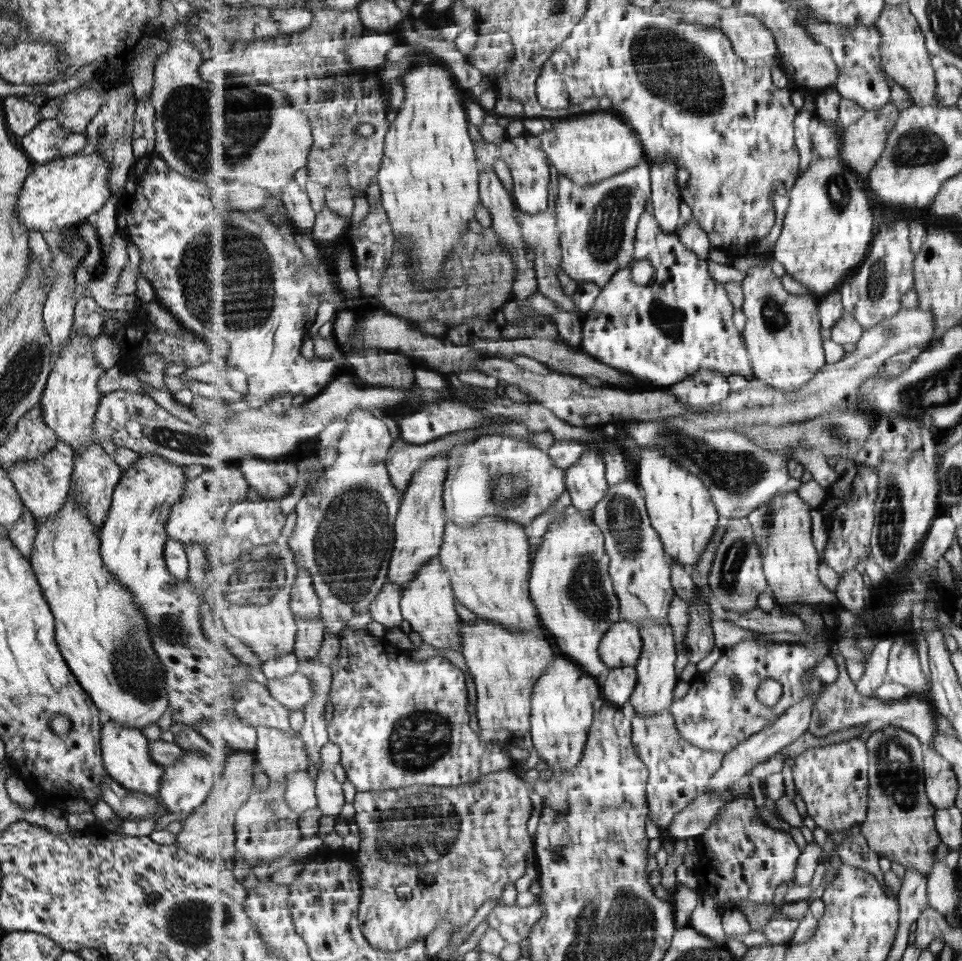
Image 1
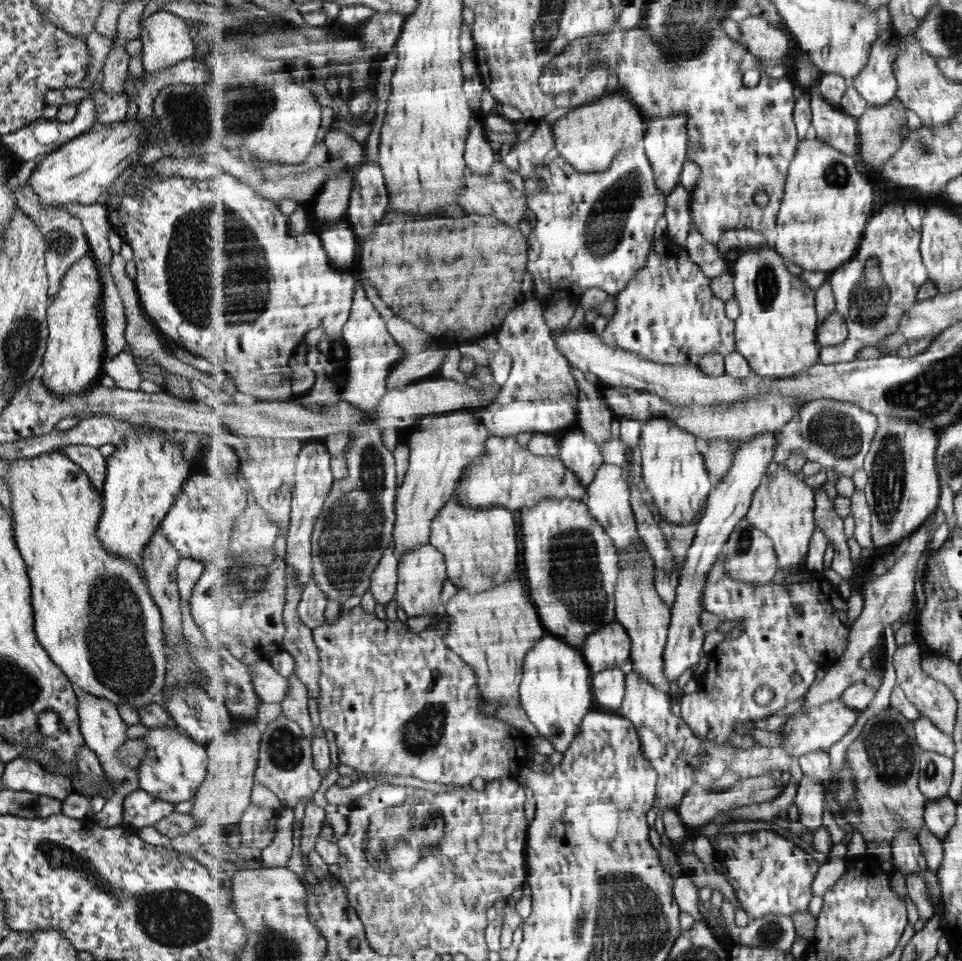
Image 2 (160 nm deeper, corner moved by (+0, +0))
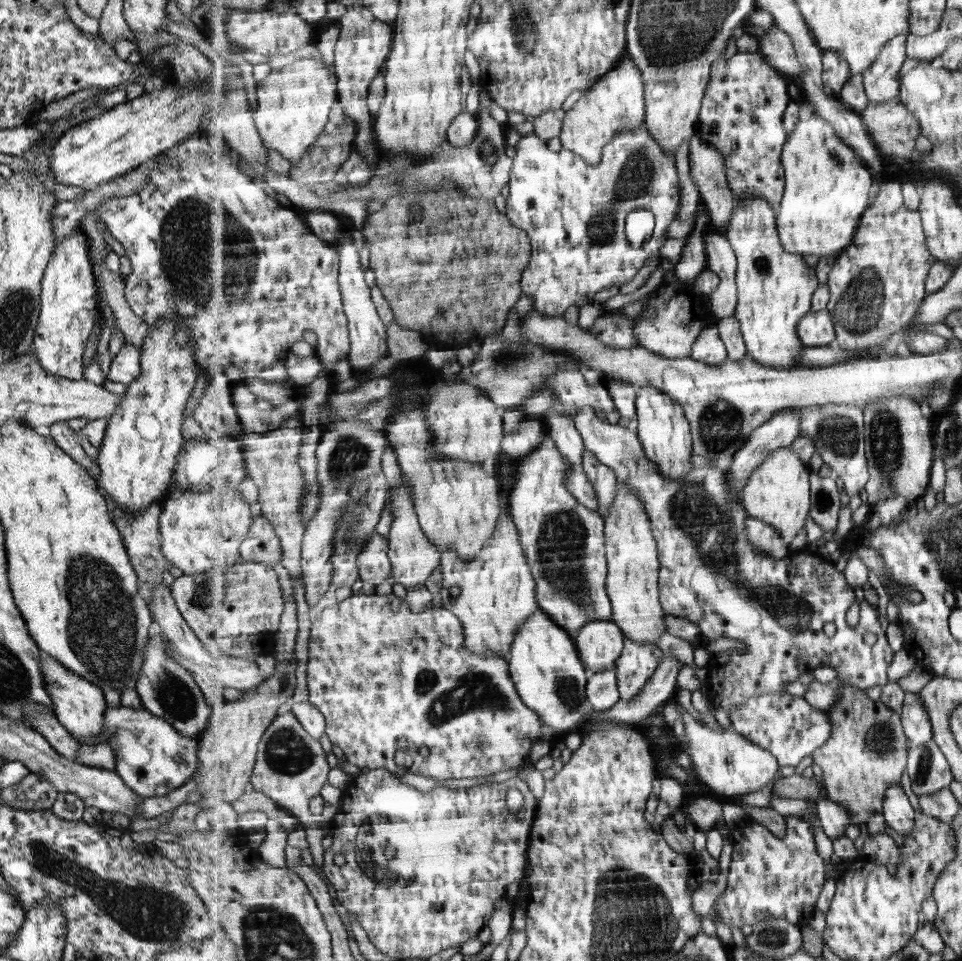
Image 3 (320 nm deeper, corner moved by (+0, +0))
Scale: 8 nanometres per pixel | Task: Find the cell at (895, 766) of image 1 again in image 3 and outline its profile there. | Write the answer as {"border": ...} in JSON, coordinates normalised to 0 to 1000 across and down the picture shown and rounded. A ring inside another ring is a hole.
{"border":[[[877,712],[871,717],[871,729],[862,736],[860,742],[865,749],[866,766],[862,772],[845,785],[844,790],[857,805],[857,817],[863,832],[878,839],[885,847],[885,857],[893,858],[901,855],[907,846],[920,847],[920,830],[922,821],[928,817],[936,817],[939,803],[944,802],[946,777],[944,764],[941,763],[939,746],[928,741],[919,730],[905,728],[899,720],[887,713]]]}

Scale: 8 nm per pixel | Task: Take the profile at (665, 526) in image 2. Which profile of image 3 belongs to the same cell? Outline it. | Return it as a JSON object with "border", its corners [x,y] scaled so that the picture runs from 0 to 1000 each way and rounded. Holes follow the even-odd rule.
{"border":[[[606,422],[602,425],[600,431],[597,433],[597,438],[599,439],[599,444],[605,452],[608,464],[610,467],[614,467],[620,476],[631,485],[639,488],[640,494],[643,501],[648,501],[655,506],[655,509],[665,516],[665,519],[669,522],[674,534],[676,535],[678,541],[679,558],[682,559],[684,570],[686,571],[686,625],[690,630],[690,636],[700,641],[707,641],[715,643],[718,647],[725,647],[728,651],[727,662],[735,664],[733,670],[739,671],[742,666],[747,666],[747,664],[763,664],[769,668],[777,671],[774,673],[758,674],[754,677],[747,678],[738,688],[738,692],[735,693],[736,697],[736,710],[734,711],[736,716],[737,728],[741,730],[743,737],[747,736],[756,741],[763,740],[764,737],[769,736],[772,732],[777,732],[779,727],[791,723],[798,723],[804,721],[805,723],[814,723],[816,720],[816,712],[828,708],[828,703],[837,701],[837,699],[842,699],[849,697],[849,695],[856,695],[856,693],[864,693],[869,697],[871,706],[874,706],[878,712],[887,713],[888,715],[899,718],[899,716],[907,716],[907,714],[919,715],[924,711],[924,693],[928,689],[928,683],[930,680],[924,672],[924,666],[920,661],[920,656],[918,656],[918,649],[914,642],[914,637],[903,625],[899,622],[896,624],[891,624],[889,620],[889,614],[883,608],[880,601],[876,594],[872,595],[868,591],[868,587],[845,573],[832,572],[830,574],[820,574],[816,581],[812,583],[807,582],[805,579],[796,578],[791,573],[786,571],[783,565],[779,565],[779,560],[777,558],[777,540],[779,535],[775,533],[775,529],[770,521],[763,519],[761,515],[761,508],[757,503],[757,489],[745,489],[737,486],[735,483],[726,480],[722,482],[721,488],[709,498],[701,498],[690,494],[685,484],[682,481],[676,480],[673,477],[673,471],[669,467],[669,462],[664,456],[663,448],[659,442],[654,442],[652,444],[646,442],[644,440],[635,441],[628,435],[621,433],[619,425],[612,422]],[[892,629],[893,633],[893,646],[888,651],[883,651],[880,649],[880,635],[885,631]],[[899,658],[907,658],[912,662],[912,667],[909,671],[899,670],[897,666],[897,660]]]}

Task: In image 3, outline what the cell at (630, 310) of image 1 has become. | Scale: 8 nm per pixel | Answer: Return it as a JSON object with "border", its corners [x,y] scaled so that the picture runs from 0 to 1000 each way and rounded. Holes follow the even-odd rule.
{"border":[[[704,277],[689,286],[687,294],[673,306],[673,314],[660,336],[660,352],[663,360],[674,362],[690,371],[714,373],[719,370],[720,358],[729,352],[732,343],[747,339],[745,327],[740,325],[734,309],[725,302],[721,293],[708,294],[704,287]]]}

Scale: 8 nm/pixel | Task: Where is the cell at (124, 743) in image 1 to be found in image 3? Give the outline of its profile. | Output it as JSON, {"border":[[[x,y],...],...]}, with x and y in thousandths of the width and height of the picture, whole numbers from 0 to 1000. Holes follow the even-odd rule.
{"border":[[[41,677],[40,691],[42,691],[47,720],[50,720],[51,726],[54,728],[54,743],[84,775],[98,775],[100,773],[99,767],[107,762],[106,745],[108,737],[111,735],[105,717],[80,703],[77,699],[71,698],[45,677]]]}

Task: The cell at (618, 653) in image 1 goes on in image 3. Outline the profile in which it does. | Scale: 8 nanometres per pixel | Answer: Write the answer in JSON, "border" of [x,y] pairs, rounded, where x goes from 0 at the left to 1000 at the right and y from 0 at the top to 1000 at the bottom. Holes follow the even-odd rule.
{"border":[[[638,645],[612,648],[598,660],[599,671],[611,703],[640,697],[640,687],[649,677],[650,665],[649,655]]]}

